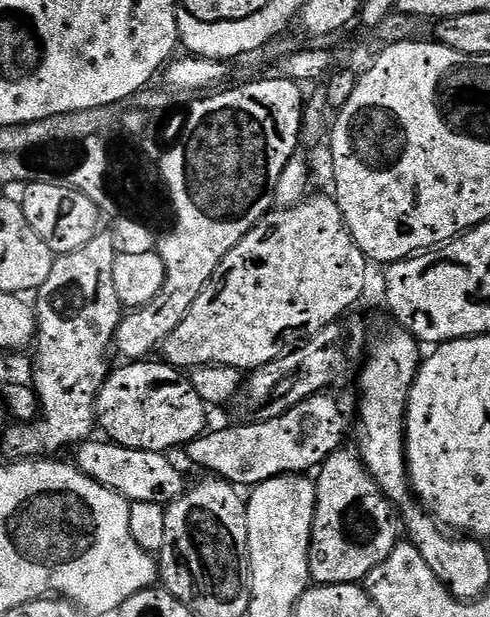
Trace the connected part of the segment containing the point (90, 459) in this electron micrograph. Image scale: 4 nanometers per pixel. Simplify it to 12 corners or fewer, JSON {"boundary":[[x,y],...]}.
{"boundary":[[87,441],[78,470],[131,503],[169,505],[182,475],[163,452]]}

